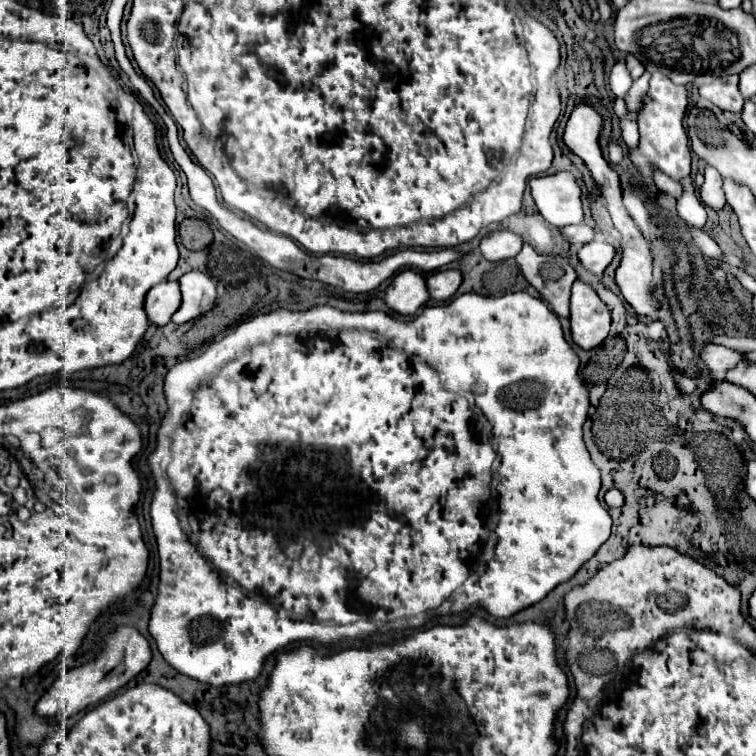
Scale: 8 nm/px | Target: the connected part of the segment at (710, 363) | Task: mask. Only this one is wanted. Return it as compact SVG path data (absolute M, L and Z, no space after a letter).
M707 342L703 344L701 352L699 352L699 358L701 362L705 364L705 368L713 374L723 374L727 368L733 368L735 364L741 362L741 354L723 346L723 344L717 344L717 342Z

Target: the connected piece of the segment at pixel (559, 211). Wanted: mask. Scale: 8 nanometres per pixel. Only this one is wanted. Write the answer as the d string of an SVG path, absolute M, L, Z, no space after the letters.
M557 172L553 176L539 176L539 178L531 178L529 182L531 186L531 196L535 200L535 206L539 210L539 214L553 226L563 228L569 224L581 224L583 222L583 208L581 208L581 190L575 182L575 178L569 172Z

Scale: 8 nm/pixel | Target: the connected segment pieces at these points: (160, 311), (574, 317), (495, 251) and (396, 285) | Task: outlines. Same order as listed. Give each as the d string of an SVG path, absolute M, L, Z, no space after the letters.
M161 282L153 286L145 296L145 312L151 324L169 324L173 312L181 304L181 290L177 282Z
M575 280L571 294L571 338L583 350L593 350L609 334L611 314L595 290Z
M497 230L497 232L491 232L485 238L481 238L479 252L489 262L501 262L501 260L509 260L509 258L517 256L521 246L523 246L523 240L517 234L513 234L509 230Z
M413 270L399 272L385 292L385 304L401 316L413 316L427 300L429 294L425 290L425 276Z

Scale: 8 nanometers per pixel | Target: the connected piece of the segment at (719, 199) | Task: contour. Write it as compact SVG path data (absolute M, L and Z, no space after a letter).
M707 166L705 168L705 182L703 186L697 190L701 202L713 210L713 212L719 212L723 210L725 206L725 196L723 196L723 190L721 190L721 176L719 172L713 168L713 166Z

